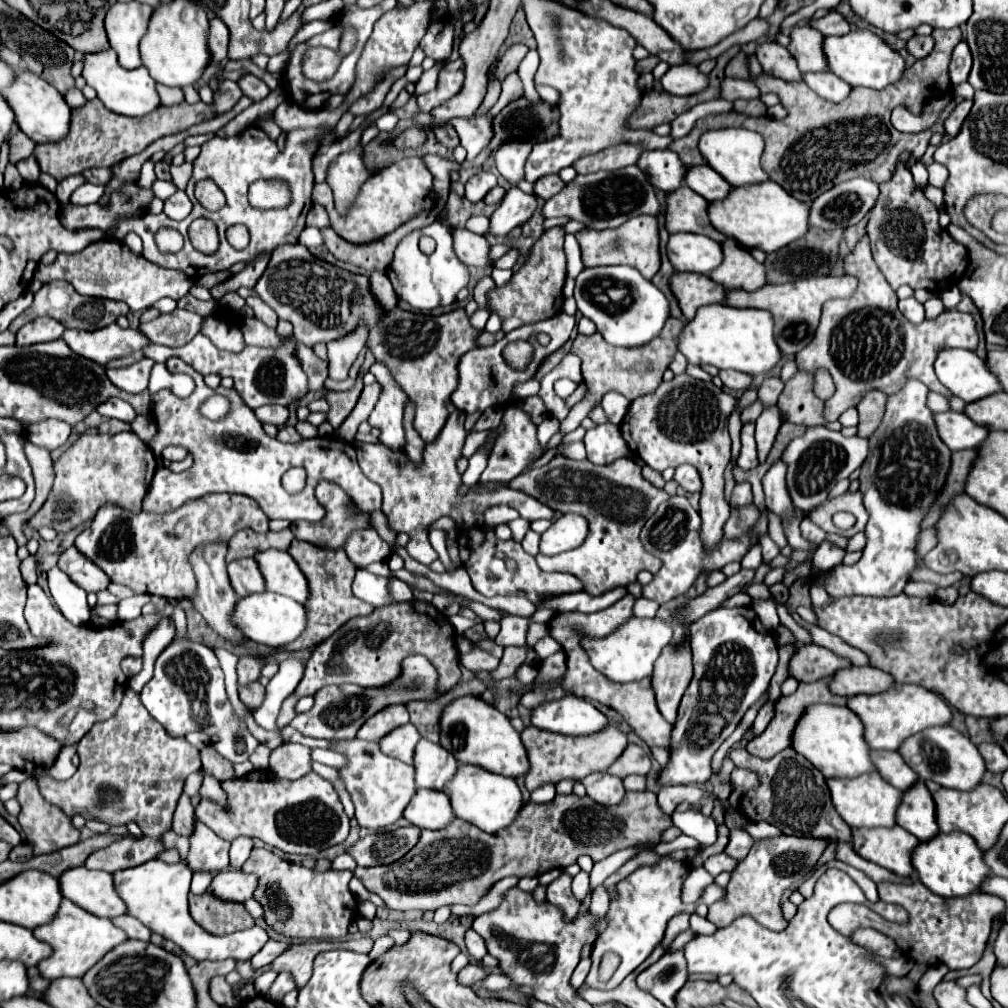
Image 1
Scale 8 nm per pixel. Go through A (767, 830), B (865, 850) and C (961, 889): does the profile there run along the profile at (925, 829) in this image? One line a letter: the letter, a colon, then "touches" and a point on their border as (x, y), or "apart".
A: apart
B: touches (908, 831)
C: touches (930, 838)

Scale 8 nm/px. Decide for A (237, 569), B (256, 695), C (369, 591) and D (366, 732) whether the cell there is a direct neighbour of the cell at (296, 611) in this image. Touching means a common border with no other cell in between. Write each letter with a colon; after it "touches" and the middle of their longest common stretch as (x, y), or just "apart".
A: touches (251, 593)
B: apart
C: apart
D: apart

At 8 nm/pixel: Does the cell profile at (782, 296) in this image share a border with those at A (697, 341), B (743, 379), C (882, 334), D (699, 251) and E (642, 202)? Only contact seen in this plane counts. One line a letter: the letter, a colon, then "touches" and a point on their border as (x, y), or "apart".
A: touches (763, 310)
B: apart
C: touches (822, 306)
D: apart
E: apart

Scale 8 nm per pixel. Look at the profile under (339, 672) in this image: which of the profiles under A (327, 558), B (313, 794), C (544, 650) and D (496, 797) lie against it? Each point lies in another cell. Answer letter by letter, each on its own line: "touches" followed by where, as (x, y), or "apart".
A: touches (342, 625)
B: apart
C: apart
D: apart

